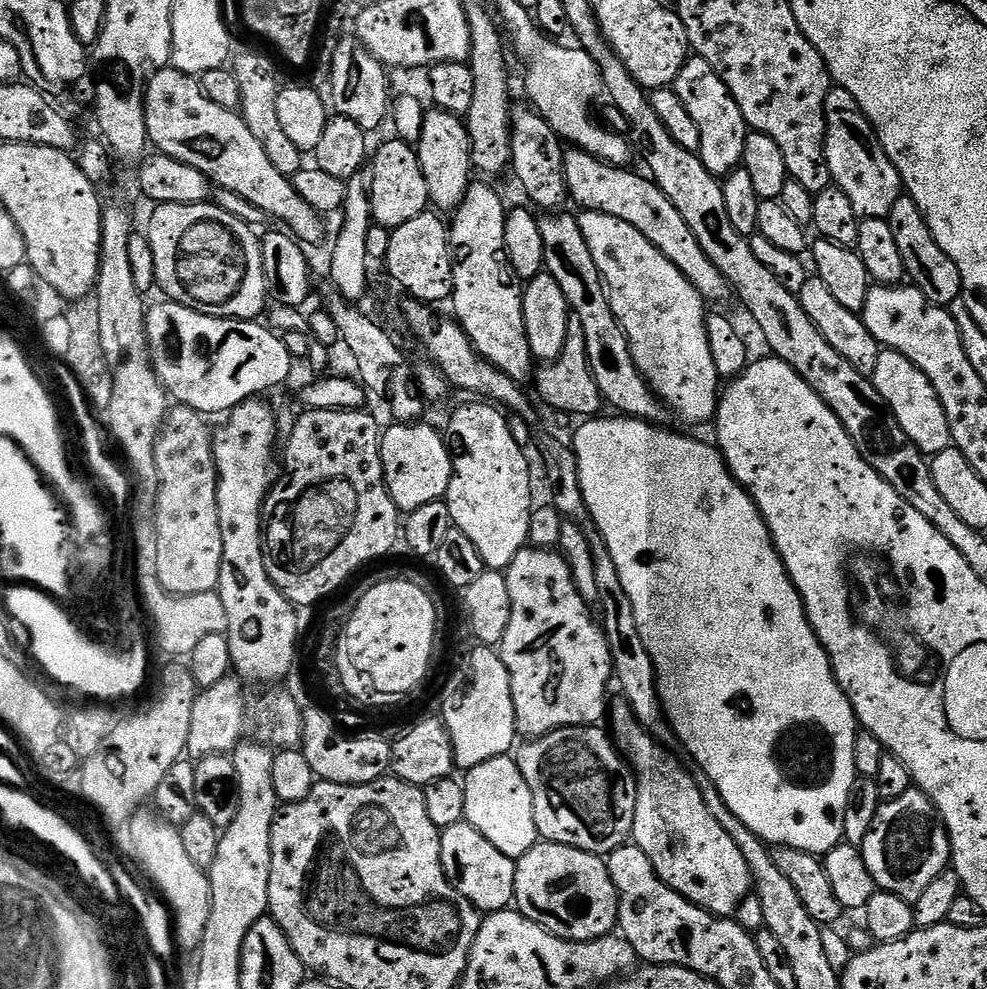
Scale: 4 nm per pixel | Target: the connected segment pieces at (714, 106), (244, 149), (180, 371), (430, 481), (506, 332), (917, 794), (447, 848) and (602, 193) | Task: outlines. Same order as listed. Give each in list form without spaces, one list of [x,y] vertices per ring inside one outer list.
[[[692,54],[682,66],[678,74],[674,90],[678,98],[682,98],[682,106],[690,110],[690,118],[698,122],[698,134],[700,135],[700,151],[698,153],[702,166],[712,176],[723,178],[730,172],[735,172],[741,167],[744,158],[746,138],[750,131],[744,121],[742,110],[738,110],[738,102],[730,94],[730,90],[718,78],[714,66],[706,62],[706,58]]]
[[[171,66],[149,79],[144,90],[148,139],[161,153],[194,166],[216,188],[225,188],[258,206],[267,217],[281,220],[297,241],[316,244],[324,236],[321,213],[315,212],[294,190],[291,179],[278,174],[266,158],[262,142],[250,134],[239,111],[218,106],[200,88],[199,79]]]
[[[171,302],[153,304],[147,309],[147,314],[148,349],[156,377],[177,405],[192,408],[198,413],[231,413],[240,404],[264,394],[260,392],[268,392],[286,383],[294,367],[292,355],[290,350],[286,350],[283,339],[271,327],[263,323],[260,325],[256,320],[227,320],[207,316],[198,310]]]
[[[392,422],[389,428],[383,429],[380,437],[380,453],[384,477],[390,498],[396,503],[401,513],[407,514],[418,510],[418,506],[426,506],[435,500],[444,500],[448,495],[448,487],[452,481],[452,453],[443,435],[440,436],[425,422]]]
[[[469,184],[450,220],[454,274],[450,305],[456,311],[456,323],[464,329],[476,353],[510,379],[525,382],[533,379],[534,357],[526,338],[524,290],[504,252],[505,215],[506,204],[490,185]]]
[[[913,786],[902,798],[883,801],[874,818],[874,826],[870,826],[870,834],[866,834],[862,845],[864,861],[874,878],[877,889],[894,894],[902,898],[907,904],[913,905],[930,882],[938,878],[949,867],[952,858],[952,843],[948,840],[948,829],[944,827],[944,821],[940,819],[940,812],[928,796],[927,792],[920,791]]]
[[[461,822],[443,829],[440,834],[442,870],[454,890],[466,898],[481,914],[505,911],[515,901],[514,878],[516,861],[511,860],[498,846],[490,846],[474,826]]]
[[[569,147],[564,154],[564,173],[571,203],[581,204],[579,207],[589,212],[610,214],[614,218],[622,218],[622,222],[630,222],[638,234],[646,237],[672,265],[678,267],[679,272],[692,282],[705,301],[730,300],[732,291],[725,276],[706,258],[697,238],[674,204],[647,175],[639,176],[628,170],[624,166],[603,164],[581,148]]]

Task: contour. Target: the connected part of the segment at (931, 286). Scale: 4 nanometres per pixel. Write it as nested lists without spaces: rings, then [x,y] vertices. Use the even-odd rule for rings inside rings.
[[[901,194],[898,202],[894,202],[894,210],[886,218],[890,230],[894,230],[894,243],[898,245],[898,254],[902,254],[902,262],[907,279],[930,302],[950,306],[955,300],[961,299],[964,287],[962,278],[958,274],[958,266],[954,266],[952,259],[938,246],[922,210],[913,202],[912,197],[907,194]]]

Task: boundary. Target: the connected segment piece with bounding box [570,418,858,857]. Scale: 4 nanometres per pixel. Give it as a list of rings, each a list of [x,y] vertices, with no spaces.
[[[585,419],[581,423],[584,425],[577,430],[576,437],[570,440],[580,471],[582,494],[602,538],[606,538],[610,558],[614,558],[614,566],[618,566],[618,578],[622,578],[622,586],[630,598],[630,606],[634,606],[638,634],[642,634],[642,643],[654,662],[656,685],[668,721],[674,726],[683,751],[698,760],[703,770],[710,774],[711,781],[717,786],[730,810],[766,845],[785,844],[794,850],[806,850],[813,856],[823,857],[844,839],[842,822],[846,818],[846,802],[858,779],[854,766],[858,721],[848,695],[836,681],[830,658],[808,620],[804,599],[798,594],[778,554],[758,506],[752,501],[748,489],[732,477],[720,449],[711,443],[703,444],[702,441],[695,440],[692,436],[683,436],[680,432],[667,432],[667,427],[649,424],[647,420],[600,419]]]

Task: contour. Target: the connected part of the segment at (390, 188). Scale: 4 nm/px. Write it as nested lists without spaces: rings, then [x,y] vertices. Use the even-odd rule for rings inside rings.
[[[391,138],[380,149],[375,149],[370,160],[370,195],[372,197],[372,218],[383,228],[394,229],[410,218],[418,218],[429,207],[426,178],[422,178],[422,166],[416,157],[413,145],[405,140]]]

